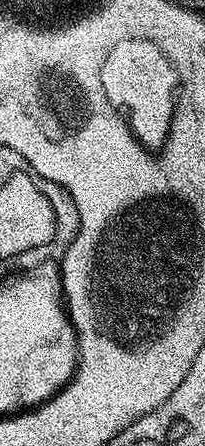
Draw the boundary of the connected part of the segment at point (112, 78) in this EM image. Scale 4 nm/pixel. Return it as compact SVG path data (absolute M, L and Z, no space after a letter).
M128 38L107 56L101 69L103 92L116 110L120 110L129 129L141 145L150 152L160 151L165 145L173 123L175 103L179 98L179 70L173 67L166 51L142 38Z

